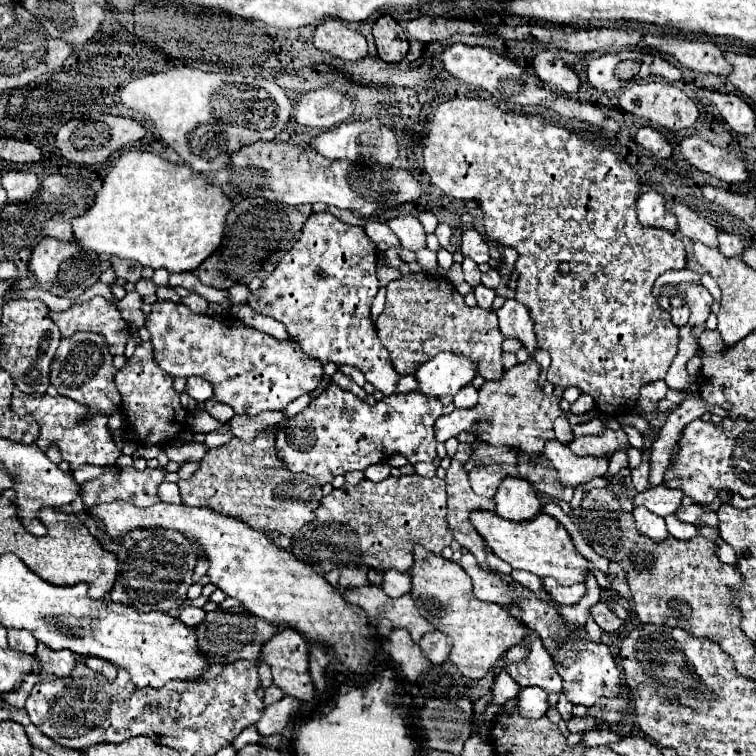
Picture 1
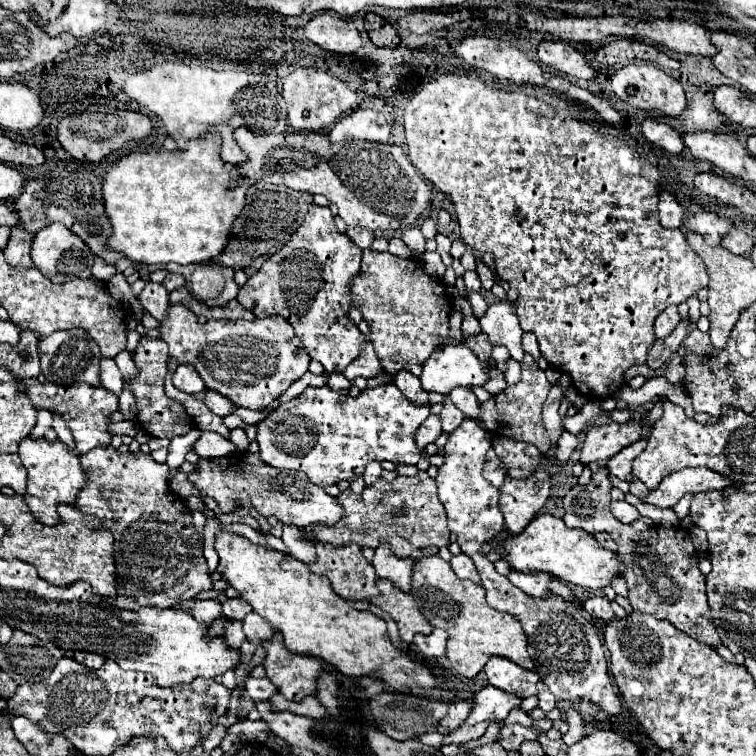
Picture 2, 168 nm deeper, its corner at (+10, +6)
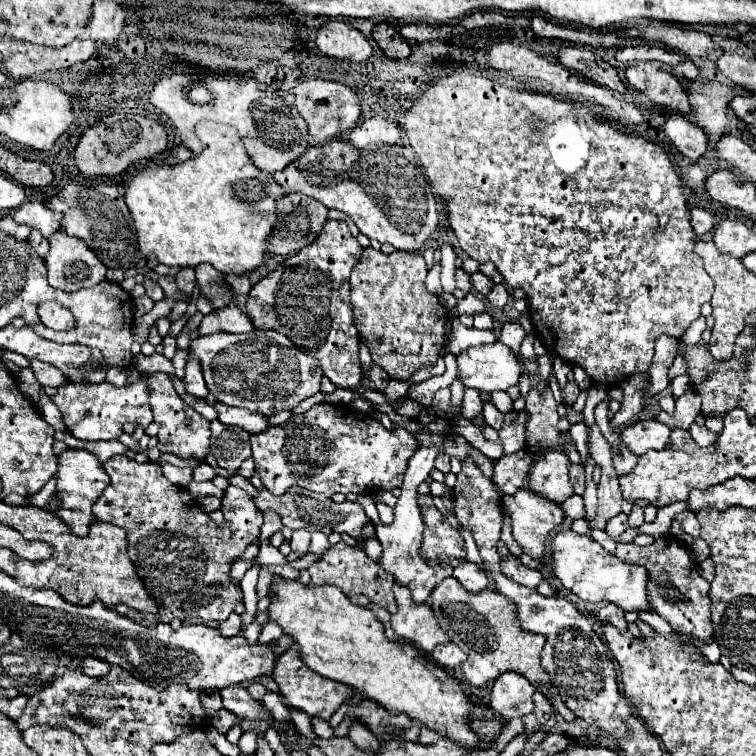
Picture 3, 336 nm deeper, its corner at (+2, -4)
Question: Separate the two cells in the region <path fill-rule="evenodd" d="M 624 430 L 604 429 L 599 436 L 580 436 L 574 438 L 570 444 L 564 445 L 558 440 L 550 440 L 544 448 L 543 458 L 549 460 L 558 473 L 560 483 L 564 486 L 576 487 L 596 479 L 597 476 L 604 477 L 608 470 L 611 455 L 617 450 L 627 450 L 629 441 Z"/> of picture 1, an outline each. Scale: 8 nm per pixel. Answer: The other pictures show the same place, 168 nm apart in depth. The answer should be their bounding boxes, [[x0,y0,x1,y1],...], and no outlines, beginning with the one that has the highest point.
[[567,429,629,456],[543,440,611,487]]

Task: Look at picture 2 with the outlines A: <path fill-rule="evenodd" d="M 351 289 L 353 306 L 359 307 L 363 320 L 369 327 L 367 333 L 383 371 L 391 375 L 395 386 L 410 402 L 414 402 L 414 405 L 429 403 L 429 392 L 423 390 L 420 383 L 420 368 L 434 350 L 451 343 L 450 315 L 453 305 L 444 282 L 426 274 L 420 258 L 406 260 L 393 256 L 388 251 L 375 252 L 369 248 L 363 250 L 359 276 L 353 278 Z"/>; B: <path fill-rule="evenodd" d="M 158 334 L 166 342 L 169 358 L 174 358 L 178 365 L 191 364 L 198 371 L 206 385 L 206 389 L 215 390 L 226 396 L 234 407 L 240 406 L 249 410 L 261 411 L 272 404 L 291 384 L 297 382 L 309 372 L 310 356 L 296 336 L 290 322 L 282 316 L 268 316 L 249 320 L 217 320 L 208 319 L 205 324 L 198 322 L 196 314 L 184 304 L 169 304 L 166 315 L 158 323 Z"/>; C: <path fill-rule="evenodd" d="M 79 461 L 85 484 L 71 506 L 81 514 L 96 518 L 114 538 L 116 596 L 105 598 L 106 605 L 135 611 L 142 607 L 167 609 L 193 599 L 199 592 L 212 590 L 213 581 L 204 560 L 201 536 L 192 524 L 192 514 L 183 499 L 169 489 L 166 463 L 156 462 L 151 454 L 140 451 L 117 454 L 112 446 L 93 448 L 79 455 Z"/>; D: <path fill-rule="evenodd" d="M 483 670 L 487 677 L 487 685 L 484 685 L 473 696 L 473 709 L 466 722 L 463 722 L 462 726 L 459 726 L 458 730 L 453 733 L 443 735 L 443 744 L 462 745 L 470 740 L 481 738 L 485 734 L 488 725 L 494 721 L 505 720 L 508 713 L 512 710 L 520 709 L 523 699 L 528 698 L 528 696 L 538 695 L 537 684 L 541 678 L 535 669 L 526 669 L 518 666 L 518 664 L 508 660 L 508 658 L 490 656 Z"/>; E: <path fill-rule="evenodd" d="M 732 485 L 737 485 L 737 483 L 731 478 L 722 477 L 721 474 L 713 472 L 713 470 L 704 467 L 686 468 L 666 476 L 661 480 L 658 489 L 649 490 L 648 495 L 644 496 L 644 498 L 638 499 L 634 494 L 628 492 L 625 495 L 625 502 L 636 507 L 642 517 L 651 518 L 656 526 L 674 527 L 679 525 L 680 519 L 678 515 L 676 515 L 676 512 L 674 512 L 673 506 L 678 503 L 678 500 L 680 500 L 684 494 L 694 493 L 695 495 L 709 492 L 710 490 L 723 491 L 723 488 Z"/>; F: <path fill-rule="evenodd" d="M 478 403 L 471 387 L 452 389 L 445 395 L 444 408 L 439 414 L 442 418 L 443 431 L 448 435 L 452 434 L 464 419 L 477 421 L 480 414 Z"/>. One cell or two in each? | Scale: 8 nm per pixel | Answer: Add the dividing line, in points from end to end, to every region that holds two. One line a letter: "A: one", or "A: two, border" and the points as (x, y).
A: two, border (391, 375), (400, 369), (407, 369), (418, 376)
B: one
C: one
D: two, border (487, 685), (494, 685), (522, 699)
E: two, border (640, 500), (663, 508), (672, 507)
F: two, border (448, 395), (447, 397), (465, 418)

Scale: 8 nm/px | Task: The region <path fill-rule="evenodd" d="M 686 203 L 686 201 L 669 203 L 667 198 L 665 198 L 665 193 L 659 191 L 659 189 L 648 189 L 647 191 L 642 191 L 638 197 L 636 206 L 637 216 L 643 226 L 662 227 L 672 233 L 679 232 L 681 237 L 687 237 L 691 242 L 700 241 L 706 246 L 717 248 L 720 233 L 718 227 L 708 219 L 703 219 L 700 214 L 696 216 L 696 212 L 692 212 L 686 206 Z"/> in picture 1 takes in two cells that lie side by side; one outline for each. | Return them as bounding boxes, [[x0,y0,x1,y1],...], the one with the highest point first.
[[637,189,678,233],[667,201,719,248]]

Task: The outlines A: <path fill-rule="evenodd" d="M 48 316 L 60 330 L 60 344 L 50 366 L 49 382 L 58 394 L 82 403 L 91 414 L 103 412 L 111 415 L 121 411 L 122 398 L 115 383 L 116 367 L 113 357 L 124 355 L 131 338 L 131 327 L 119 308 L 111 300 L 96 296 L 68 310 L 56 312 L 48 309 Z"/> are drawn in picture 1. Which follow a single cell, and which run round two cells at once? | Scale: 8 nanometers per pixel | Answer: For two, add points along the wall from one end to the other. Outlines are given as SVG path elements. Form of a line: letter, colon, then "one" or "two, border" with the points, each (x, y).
A: two, border (61, 337), (68, 337), (82, 330), (99, 333), (104, 338), (112, 357)

